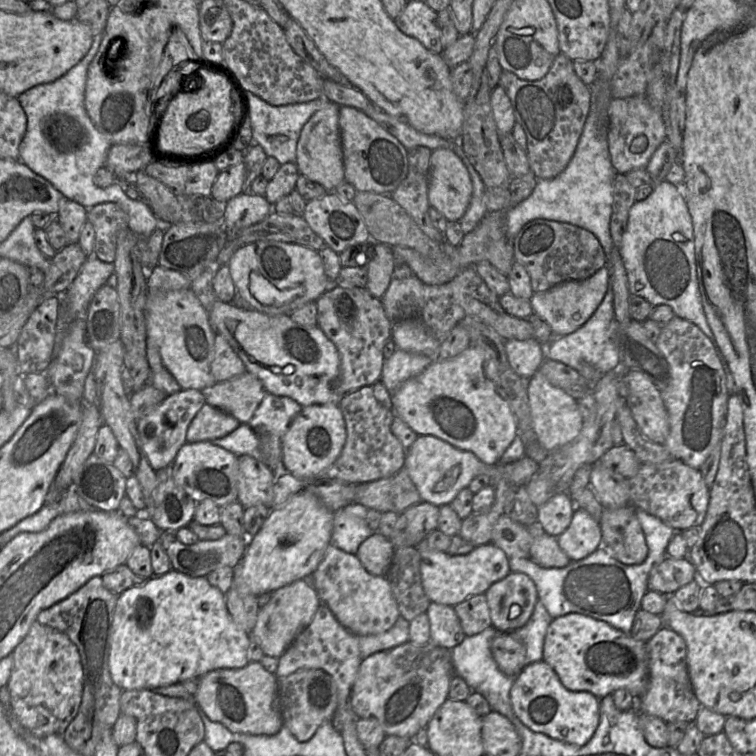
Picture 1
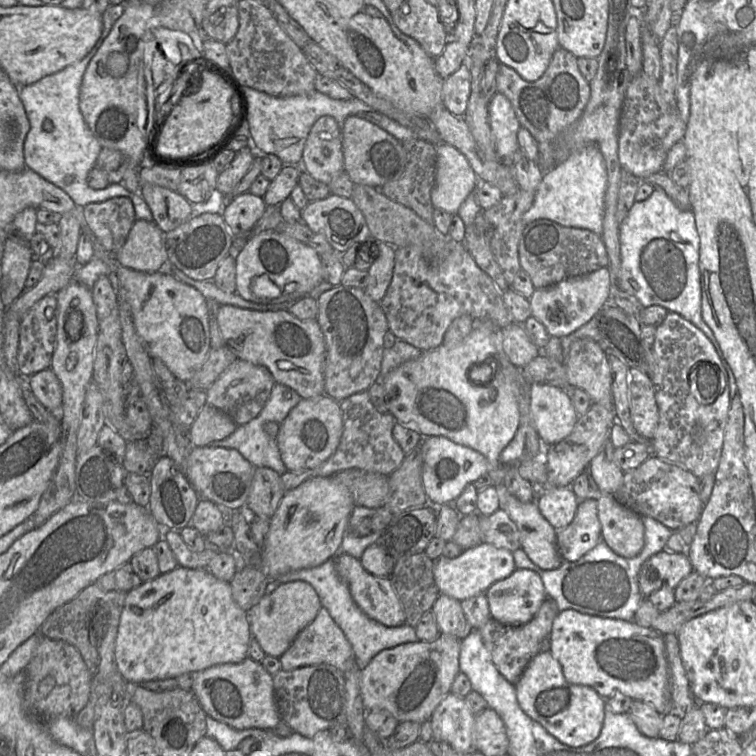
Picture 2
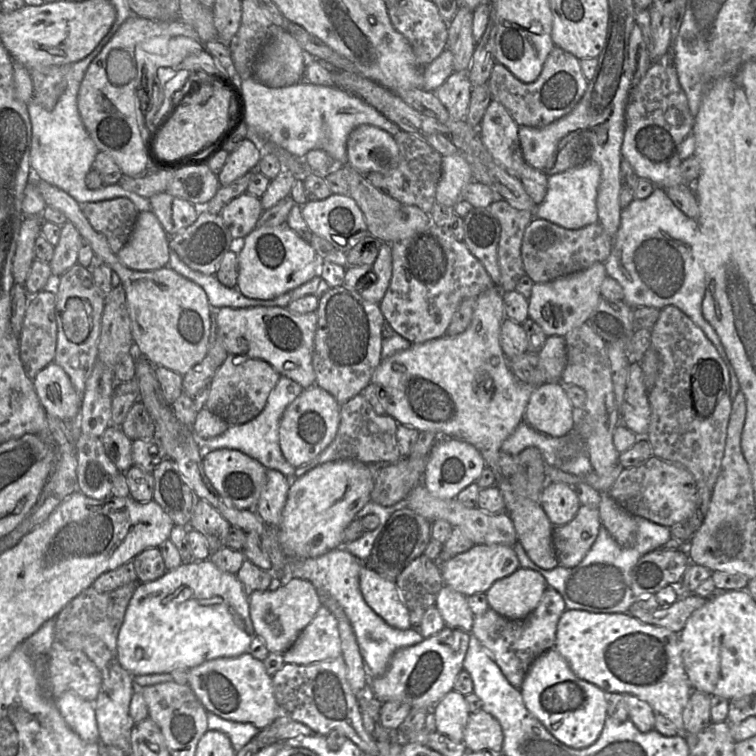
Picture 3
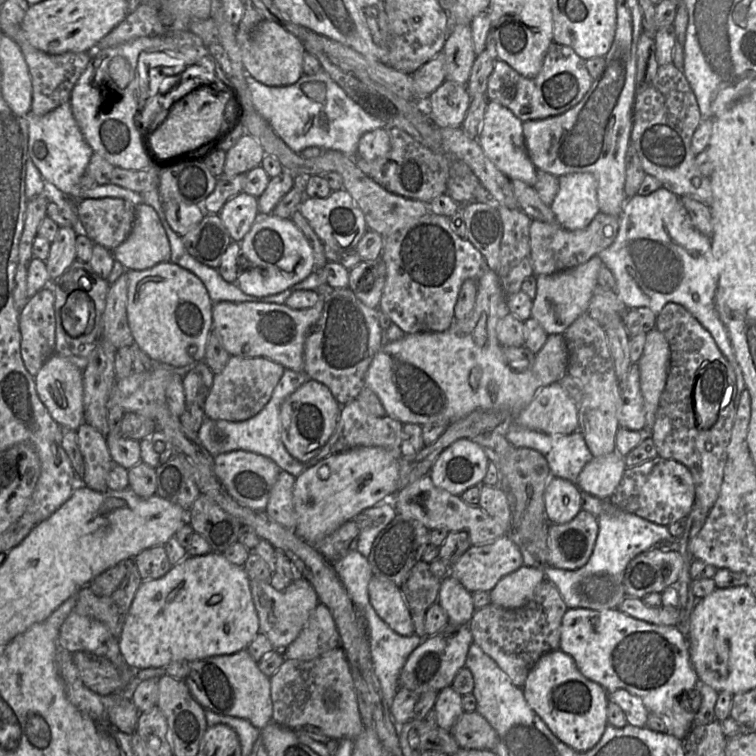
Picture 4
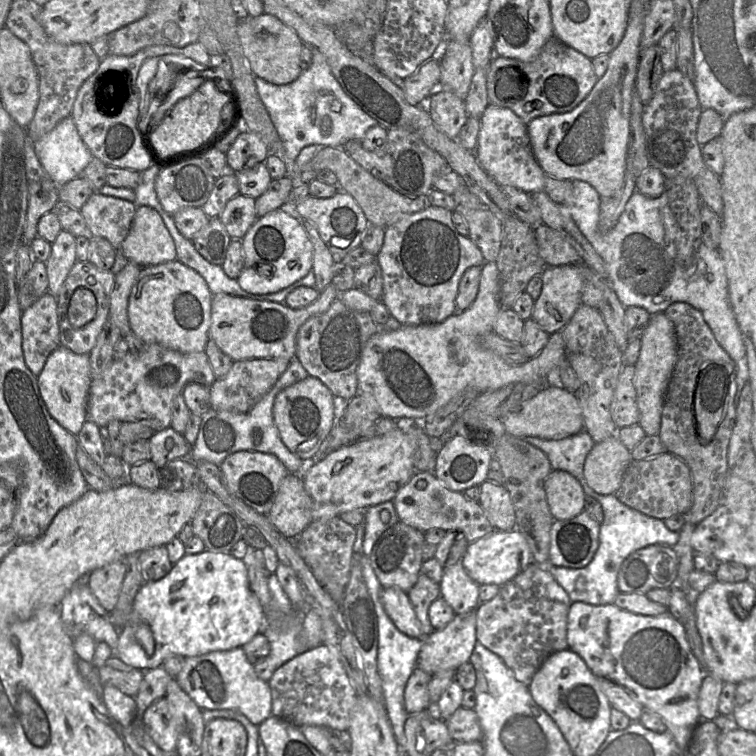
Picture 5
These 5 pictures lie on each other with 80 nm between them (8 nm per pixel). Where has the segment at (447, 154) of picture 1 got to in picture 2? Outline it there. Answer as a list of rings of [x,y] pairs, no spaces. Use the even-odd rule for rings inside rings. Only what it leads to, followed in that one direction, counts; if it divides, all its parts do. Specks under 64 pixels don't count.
[[[439,143],[436,154],[436,178],[431,201],[434,208],[455,215],[475,189],[478,178],[466,157],[455,147]]]

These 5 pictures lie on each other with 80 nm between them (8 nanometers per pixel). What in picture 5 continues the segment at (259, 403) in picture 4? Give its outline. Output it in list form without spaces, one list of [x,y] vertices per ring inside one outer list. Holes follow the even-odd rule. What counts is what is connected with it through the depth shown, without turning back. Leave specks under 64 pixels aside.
[[[257,358],[234,361],[229,372],[221,379],[216,379],[210,387],[211,409],[225,410],[235,413],[246,413],[252,409],[274,386],[285,372],[291,360],[285,358]]]

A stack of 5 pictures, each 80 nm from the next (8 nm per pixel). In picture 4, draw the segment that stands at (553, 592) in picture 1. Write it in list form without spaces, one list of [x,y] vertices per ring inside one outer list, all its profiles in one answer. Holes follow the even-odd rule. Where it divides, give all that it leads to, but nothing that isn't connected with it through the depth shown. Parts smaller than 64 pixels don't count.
[[[603,500],[598,517],[598,535],[593,552],[587,563],[576,570],[542,566],[518,541],[523,565],[541,568],[546,580],[558,589],[566,606],[591,610],[614,609],[626,597],[623,585],[624,572],[629,562],[640,553],[647,551],[662,541],[674,541],[665,525],[656,524],[635,514],[626,512],[607,500]]]

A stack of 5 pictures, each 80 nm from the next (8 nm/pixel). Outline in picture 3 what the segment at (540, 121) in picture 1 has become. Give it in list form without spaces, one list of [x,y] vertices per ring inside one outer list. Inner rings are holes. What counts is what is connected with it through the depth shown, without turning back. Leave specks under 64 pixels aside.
[[[556,46],[533,83],[520,81],[500,63],[494,65],[488,81],[492,100],[500,102],[519,126],[529,127],[544,127],[570,113],[582,99],[588,84],[589,81],[581,70],[580,60]]]

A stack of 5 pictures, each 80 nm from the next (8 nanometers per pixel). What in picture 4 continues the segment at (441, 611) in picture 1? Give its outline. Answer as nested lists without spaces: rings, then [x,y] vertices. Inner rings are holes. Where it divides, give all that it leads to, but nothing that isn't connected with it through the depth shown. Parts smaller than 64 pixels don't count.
[[[451,575],[441,580],[437,603],[448,615],[449,623],[469,624],[475,612],[472,593]]]

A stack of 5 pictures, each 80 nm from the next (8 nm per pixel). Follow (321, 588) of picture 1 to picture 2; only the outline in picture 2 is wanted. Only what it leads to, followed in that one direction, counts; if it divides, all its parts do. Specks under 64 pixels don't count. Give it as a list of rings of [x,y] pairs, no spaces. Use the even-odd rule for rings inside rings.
[[[339,552],[333,557],[340,579],[348,586],[358,607],[371,619],[387,626],[396,627],[406,623],[405,613],[388,577],[377,577],[367,572],[360,559]]]

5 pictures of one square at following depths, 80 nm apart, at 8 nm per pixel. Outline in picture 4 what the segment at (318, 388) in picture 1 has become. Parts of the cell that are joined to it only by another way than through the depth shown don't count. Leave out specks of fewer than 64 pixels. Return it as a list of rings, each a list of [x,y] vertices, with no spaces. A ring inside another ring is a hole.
[[[323,284],[321,288],[318,289],[318,292],[321,292],[319,301],[310,308],[306,309],[292,309],[289,308],[286,304],[275,304],[275,303],[263,303],[263,302],[230,302],[222,301],[213,304],[213,331],[218,335],[224,349],[232,356],[240,357],[264,357],[270,359],[274,362],[281,364],[285,369],[290,369],[297,372],[304,372],[304,341],[305,336],[312,324],[314,324],[321,316],[324,307],[324,293],[326,291],[331,291],[332,289],[340,288],[330,288],[327,284]]]

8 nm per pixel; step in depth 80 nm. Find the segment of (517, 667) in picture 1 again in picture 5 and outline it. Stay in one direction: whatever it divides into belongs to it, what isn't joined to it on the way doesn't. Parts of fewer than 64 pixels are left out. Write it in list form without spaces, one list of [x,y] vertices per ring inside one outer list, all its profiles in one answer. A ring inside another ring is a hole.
[[[532,563],[517,576],[515,576],[511,581],[500,586],[499,592],[491,600],[480,603],[475,609],[476,614],[476,638],[477,642],[481,643],[485,648],[496,654],[501,658],[504,664],[514,673],[515,678],[528,686],[536,671],[540,668],[543,662],[553,653],[568,649],[567,643],[567,620],[568,612],[571,605],[571,600],[565,590],[558,584],[555,578],[550,572],[550,566],[539,566],[538,564]]]

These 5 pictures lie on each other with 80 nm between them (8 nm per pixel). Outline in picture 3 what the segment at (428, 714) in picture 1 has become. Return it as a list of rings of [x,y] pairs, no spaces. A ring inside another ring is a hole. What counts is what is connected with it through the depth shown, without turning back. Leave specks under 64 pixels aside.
[[[444,627],[439,633],[422,642],[396,651],[386,672],[370,677],[370,688],[380,702],[398,701],[412,708],[433,707],[451,690],[468,649],[471,632]]]

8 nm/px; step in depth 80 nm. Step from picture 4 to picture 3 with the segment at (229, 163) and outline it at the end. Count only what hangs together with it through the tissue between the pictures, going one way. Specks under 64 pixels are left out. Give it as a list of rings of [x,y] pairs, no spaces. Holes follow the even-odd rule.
[[[250,139],[229,153],[222,170],[217,174],[220,186],[227,186],[248,171],[257,171],[263,153]]]

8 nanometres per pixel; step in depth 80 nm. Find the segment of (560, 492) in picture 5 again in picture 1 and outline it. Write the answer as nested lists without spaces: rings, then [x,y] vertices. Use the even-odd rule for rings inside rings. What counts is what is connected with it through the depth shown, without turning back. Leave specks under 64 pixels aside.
[[[568,492],[559,493],[538,507],[537,521],[546,534],[558,537],[568,528],[575,508]]]

